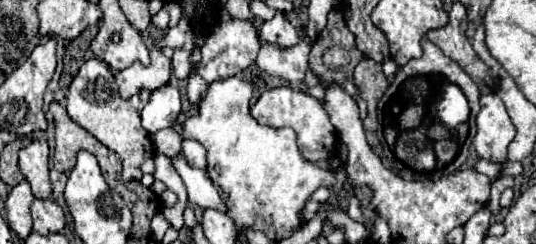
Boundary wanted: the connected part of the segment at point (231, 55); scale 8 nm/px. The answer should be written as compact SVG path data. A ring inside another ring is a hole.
M232 19L228 23L220 23L220 31L210 35L206 45L202 47L202 61L198 65L198 73L208 83L234 77L236 73L248 69L256 61L260 47L262 47L262 43L258 39L256 27L252 23L242 21L242 19Z

